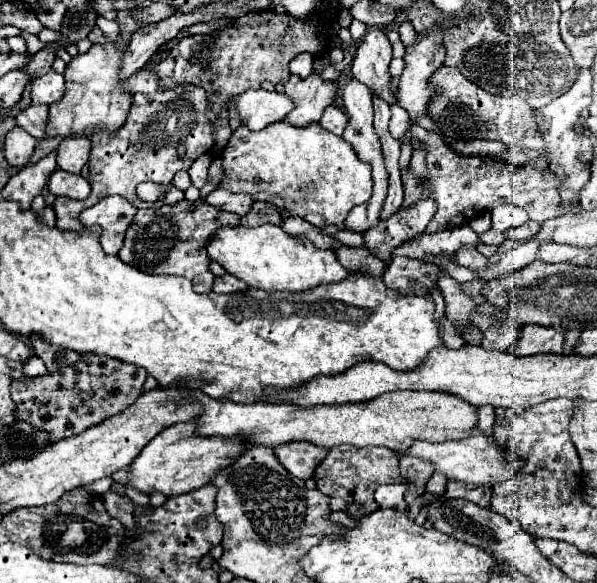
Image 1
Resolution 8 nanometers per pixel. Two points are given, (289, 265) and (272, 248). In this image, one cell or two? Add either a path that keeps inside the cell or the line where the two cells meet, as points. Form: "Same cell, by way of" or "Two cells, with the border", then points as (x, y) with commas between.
Same cell, by way of (278, 260)

